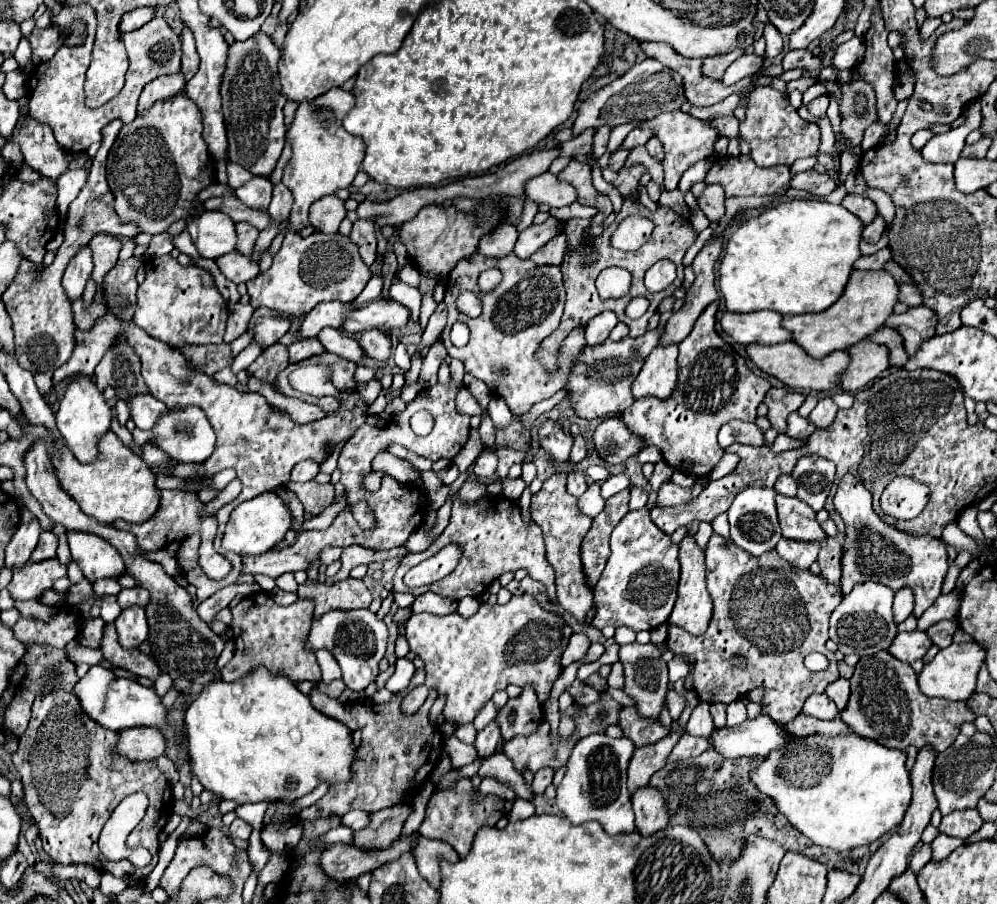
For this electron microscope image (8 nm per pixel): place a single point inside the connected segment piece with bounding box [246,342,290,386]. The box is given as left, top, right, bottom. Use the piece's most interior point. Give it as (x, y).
(274, 359)

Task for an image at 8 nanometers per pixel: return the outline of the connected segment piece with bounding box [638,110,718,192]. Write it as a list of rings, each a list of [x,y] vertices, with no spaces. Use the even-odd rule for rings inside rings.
[[[664,112],[648,122],[642,122],[638,126],[640,130],[652,130],[654,138],[658,138],[664,146],[664,190],[674,190],[682,178],[682,174],[686,172],[686,168],[690,168],[692,164],[696,164],[698,160],[708,160],[714,154],[714,142],[718,140],[718,130],[710,126],[708,120],[698,120],[686,112]]]

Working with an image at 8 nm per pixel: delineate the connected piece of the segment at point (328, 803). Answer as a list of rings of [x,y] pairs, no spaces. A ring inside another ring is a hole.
[[[417,669],[410,686],[398,694],[388,704],[374,704],[374,702],[364,702],[364,704],[340,704],[338,700],[328,698],[326,694],[318,692],[318,686],[314,684],[310,692],[310,702],[316,710],[322,714],[336,718],[344,722],[350,730],[362,728],[362,744],[358,748],[358,760],[354,764],[354,780],[348,784],[336,784],[330,786],[326,796],[322,796],[318,802],[314,802],[310,808],[302,810],[300,816],[303,820],[315,820],[326,818],[330,814],[342,817],[346,812],[358,808],[364,812],[378,812],[382,808],[394,806],[404,790],[416,788],[420,780],[426,780],[434,766],[440,760],[442,754],[442,734],[438,728],[434,728],[428,722],[428,710],[436,698],[436,694],[428,694],[426,702],[420,706],[420,710],[412,716],[404,714],[400,704],[402,698],[414,690],[416,686],[424,684],[426,672],[424,669]]]

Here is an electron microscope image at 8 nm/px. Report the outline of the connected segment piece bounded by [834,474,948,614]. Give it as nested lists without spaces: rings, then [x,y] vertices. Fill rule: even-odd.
[[[846,474],[836,490],[834,506],[846,522],[846,540],[844,540],[844,556],[842,556],[842,594],[850,594],[852,586],[858,582],[874,580],[890,586],[894,592],[902,586],[910,586],[914,590],[916,606],[914,614],[922,614],[928,610],[942,592],[942,582],[948,570],[948,552],[946,544],[938,538],[930,536],[910,536],[906,532],[898,532],[892,526],[886,526],[878,514],[872,510],[872,496],[864,488],[860,480]]]

